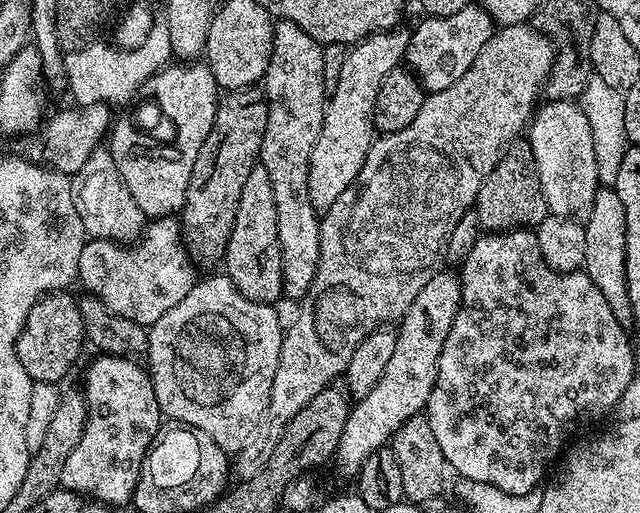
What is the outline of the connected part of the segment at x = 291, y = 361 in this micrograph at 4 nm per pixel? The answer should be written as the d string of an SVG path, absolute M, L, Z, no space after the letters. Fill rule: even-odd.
M505 24L499 30L493 31L490 42L486 42L486 46L482 46L482 54L478 54L478 58L474 58L474 66L470 66L470 70L466 70L466 74L462 74L462 78L458 78L458 82L454 82L454 86L446 86L446 90L425 95L422 110L418 110L414 122L410 122L410 126L406 126L406 130L390 132L373 139L370 150L366 154L366 162L362 166L358 178L354 178L352 185L342 193L342 198L338 198L338 202L334 202L334 206L330 206L330 210L323 213L320 221L318 270L314 274L314 282L310 282L308 292L304 295L303 300L299 301L300 313L297 314L292 328L290 324L282 342L280 361L278 362L278 370L274 374L274 386L270 390L268 408L264 412L264 417L256 423L252 437L243 444L234 456L234 472L235 475L237 472L237 477L240 480L249 480L254 478L254 474L261 472L262 466L266 466L270 454L274 454L274 446L278 442L278 438L282 438L284 428L288 421L294 418L294 414L298 414L298 410L302 410L302 406L306 406L306 402L310 402L310 398L314 398L314 394L318 394L330 384L337 383L343 377L344 371L350 366L350 358L354 358L354 350L358 350L361 342L377 328L399 321L400 317L406 314L410 302L414 302L414 298L418 298L418 290L422 290L422 286L426 286L426 282L430 282L432 275L441 271L443 264L440 263L445 263L446 260L450 230L454 230L454 226L458 226L458 218L462 218L462 214L473 211L478 198L478 190L482 190L482 182L486 178L486 174L490 174L490 170L494 170L494 166L500 161L504 151L512 145L513 140L517 139L529 127L534 109L538 104L536 95L538 97L541 95L544 81L548 79L552 69L552 60L555 57L556 50L553 48L551 40L537 32L535 28L528 24Z

